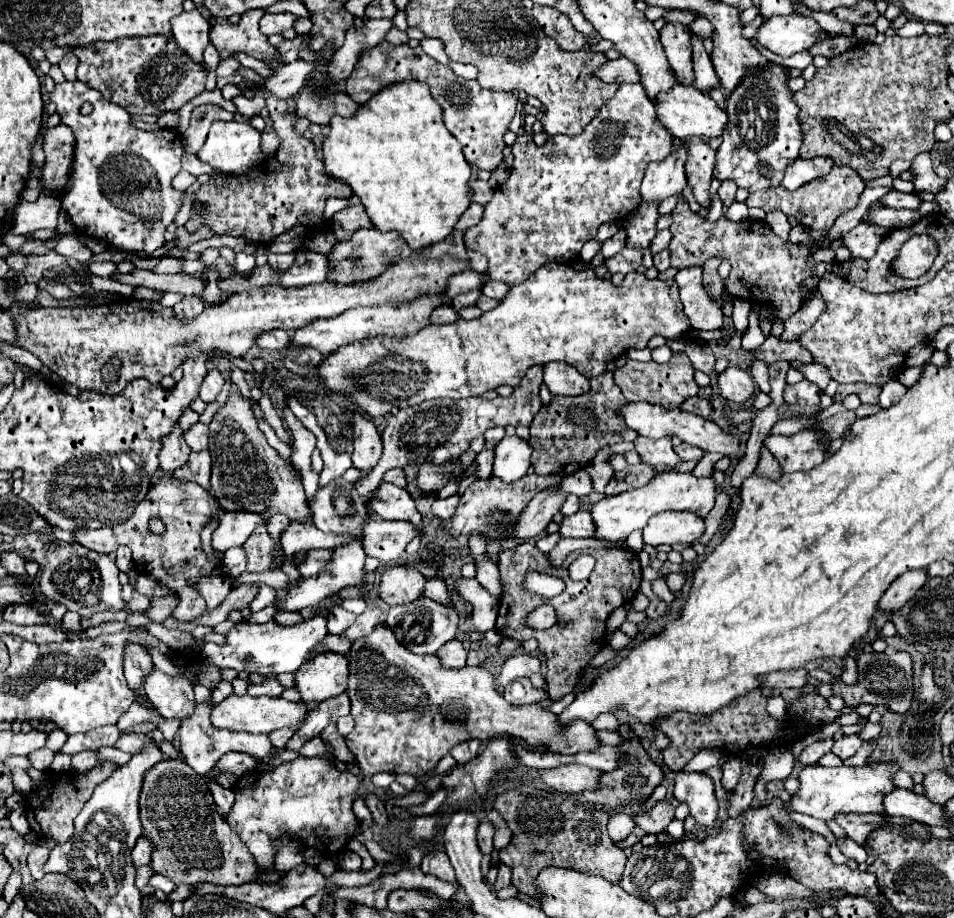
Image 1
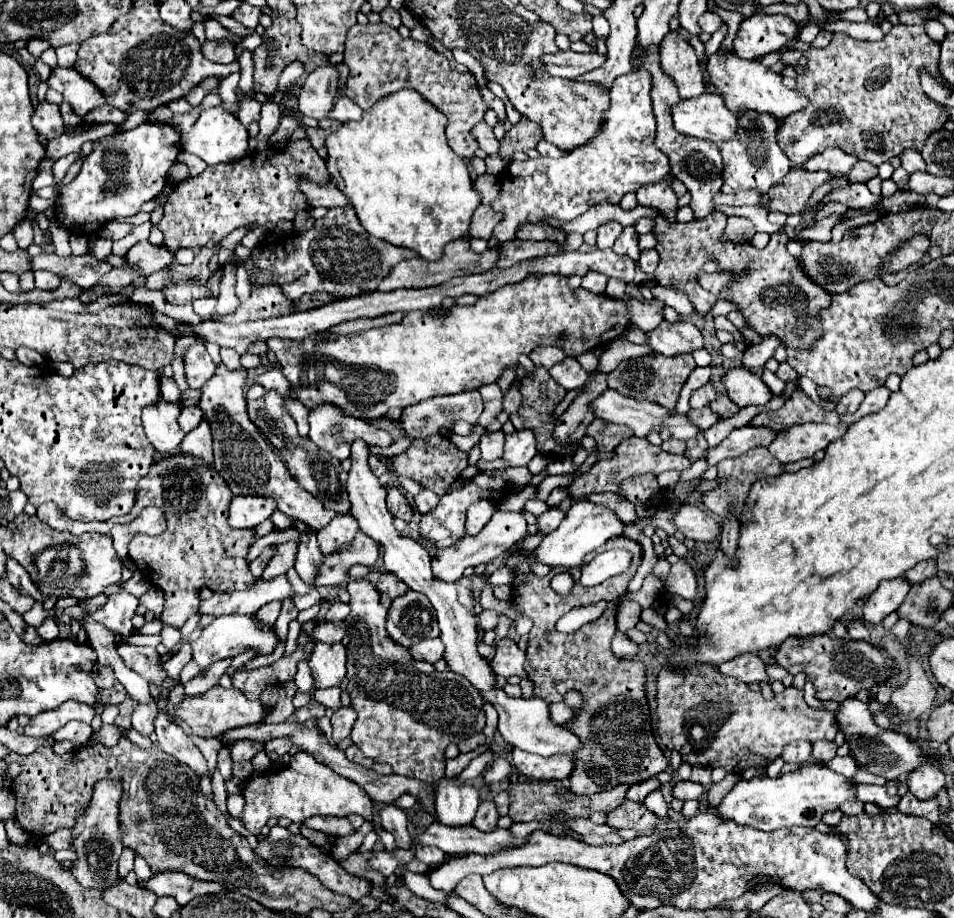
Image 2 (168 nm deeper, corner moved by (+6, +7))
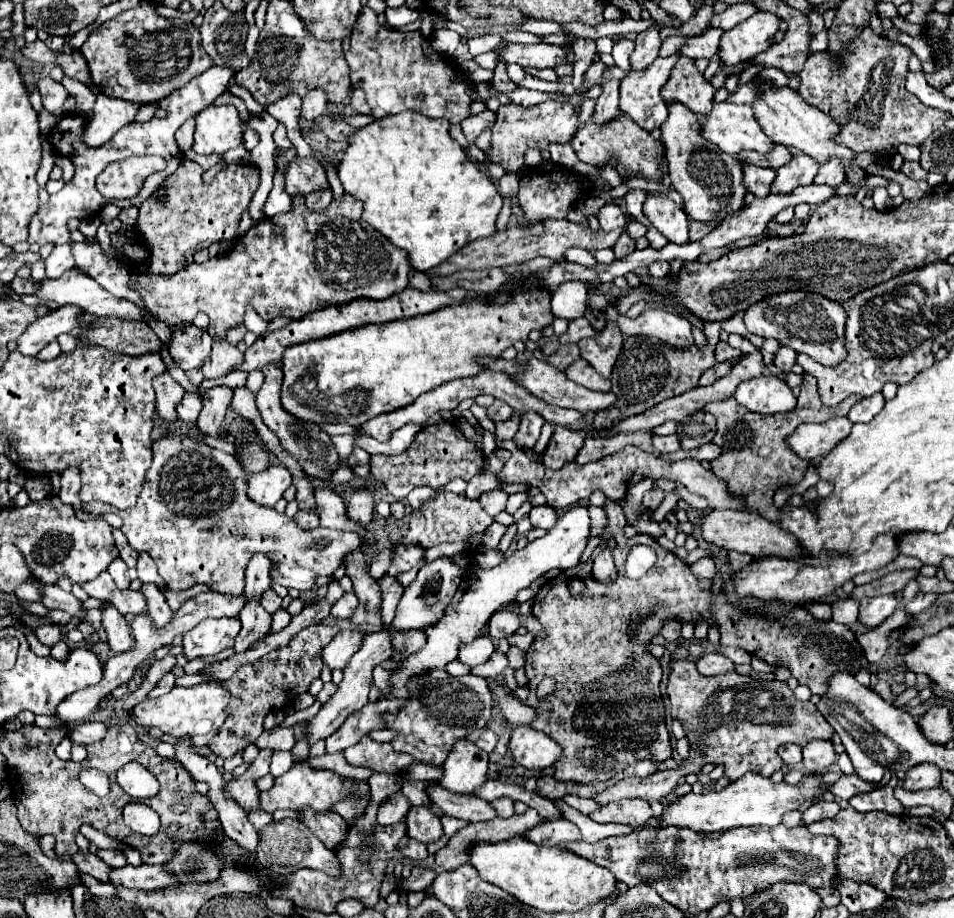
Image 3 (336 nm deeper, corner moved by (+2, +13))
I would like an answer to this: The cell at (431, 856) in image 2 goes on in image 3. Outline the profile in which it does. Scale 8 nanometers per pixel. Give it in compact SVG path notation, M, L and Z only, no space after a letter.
M411 807L405 823L407 823L407 835L427 845L439 841L443 835L439 817L433 815L427 807Z

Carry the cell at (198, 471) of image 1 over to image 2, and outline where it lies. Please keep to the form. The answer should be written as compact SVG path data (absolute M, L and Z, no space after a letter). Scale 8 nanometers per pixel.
M201 421L199 429L193 429L185 435L185 439L179 445L179 451L183 455L191 455L195 459L201 459L205 465L211 465L213 461L213 445L211 445L211 429L207 421Z

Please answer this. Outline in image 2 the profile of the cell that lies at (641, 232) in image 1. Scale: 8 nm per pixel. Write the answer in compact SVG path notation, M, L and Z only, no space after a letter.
M629 225L629 227L623 229L623 233L619 235L619 239L615 241L613 249L615 249L615 253L619 253L619 255L629 255L629 257L633 257L633 259L637 261L639 255L641 255L641 249L639 249L637 241L639 241L639 235L637 235L635 227Z

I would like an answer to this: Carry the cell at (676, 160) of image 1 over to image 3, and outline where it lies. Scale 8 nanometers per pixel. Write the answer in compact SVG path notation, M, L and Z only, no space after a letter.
M647 197L643 209L653 227L657 227L671 243L689 243L689 219L673 201L665 197Z

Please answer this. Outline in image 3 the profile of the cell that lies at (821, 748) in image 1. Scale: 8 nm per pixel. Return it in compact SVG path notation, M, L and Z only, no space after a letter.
M793 743L779 747L777 753L779 753L779 757L783 759L783 763L787 763L787 765L797 765L797 763L801 763L801 747L797 747L797 745L793 745Z

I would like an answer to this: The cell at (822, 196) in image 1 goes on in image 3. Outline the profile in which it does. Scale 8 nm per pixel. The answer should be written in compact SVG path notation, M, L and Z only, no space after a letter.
M791 147L789 151L791 151L791 161L777 169L777 177L771 185L771 193L791 193L799 185L813 183L815 161L803 155L803 151L795 151L795 147Z

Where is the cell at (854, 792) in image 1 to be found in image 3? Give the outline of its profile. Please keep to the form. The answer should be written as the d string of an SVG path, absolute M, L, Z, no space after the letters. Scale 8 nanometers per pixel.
M743 775L735 783L727 785L723 791L715 793L687 793L683 797L675 797L661 813L659 827L689 827L699 833L713 833L713 831L727 831L741 825L767 825L777 827L783 813L799 809L805 799L817 799L821 793L827 791L827 785L819 789L821 775L815 775L815 779L803 777L803 783L793 787L781 781L779 785L771 779L763 779L761 775Z

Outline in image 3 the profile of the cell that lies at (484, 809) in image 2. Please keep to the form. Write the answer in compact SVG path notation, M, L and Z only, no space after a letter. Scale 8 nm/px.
M497 799L497 801L491 803L491 805L497 809L497 813L499 813L501 817L511 817L511 815L515 813L511 799Z

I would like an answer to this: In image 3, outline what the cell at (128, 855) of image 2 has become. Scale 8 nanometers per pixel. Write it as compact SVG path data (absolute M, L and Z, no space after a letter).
M97 851L97 855L109 865L109 867L123 867L127 861L125 861L125 855L121 851Z

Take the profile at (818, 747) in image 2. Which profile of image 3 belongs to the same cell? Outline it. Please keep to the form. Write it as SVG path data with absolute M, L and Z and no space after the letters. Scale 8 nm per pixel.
M815 739L807 747L803 747L803 771L805 771L805 775L827 773L835 761L837 761L837 755L833 751L833 745L823 743L823 739Z

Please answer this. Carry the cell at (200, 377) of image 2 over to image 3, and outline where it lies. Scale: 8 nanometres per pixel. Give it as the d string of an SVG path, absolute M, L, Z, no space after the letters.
M195 325L171 329L167 349L173 361L183 369L197 369L203 365L203 359L211 353L211 337L207 331L197 329Z

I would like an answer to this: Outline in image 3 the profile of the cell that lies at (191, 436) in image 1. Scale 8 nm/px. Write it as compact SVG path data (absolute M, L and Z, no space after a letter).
M185 393L185 397L183 397L181 403L177 405L177 415L179 415L179 419L183 419L183 421L187 421L187 423L195 423L201 407L203 407L203 405L201 405L199 395Z

